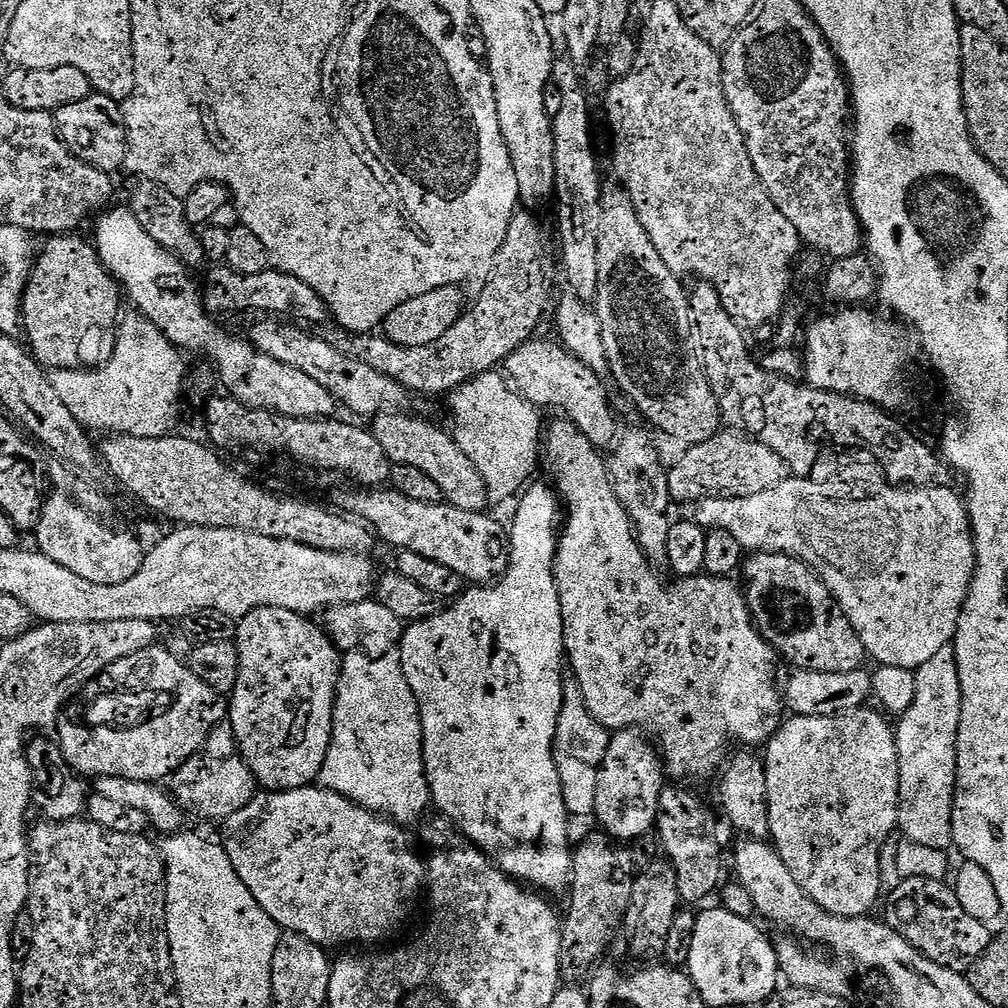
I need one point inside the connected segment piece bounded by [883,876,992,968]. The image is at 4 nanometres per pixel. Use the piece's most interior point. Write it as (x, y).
(905, 908)

